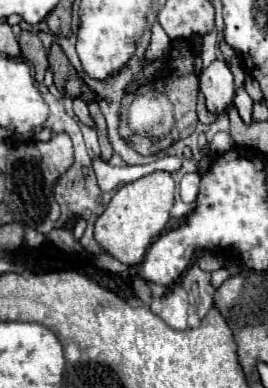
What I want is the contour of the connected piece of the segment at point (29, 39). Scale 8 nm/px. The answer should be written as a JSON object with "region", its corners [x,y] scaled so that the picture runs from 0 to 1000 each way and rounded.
{"region":[[[78,80],[71,116],[78,116],[78,147],[93,157],[123,162],[131,204],[146,214],[160,214],[160,193],[183,178],[183,157],[175,157],[175,131],[168,131],[153,101],[131,85],[116,85],[116,80]]]}

